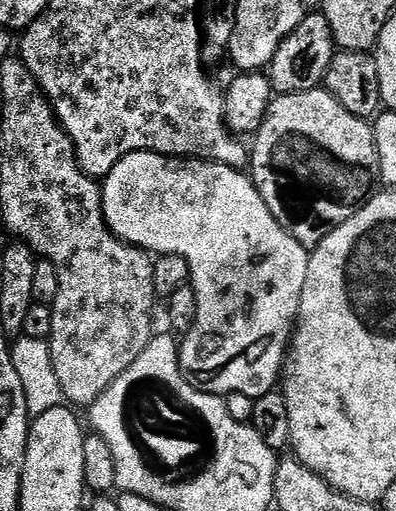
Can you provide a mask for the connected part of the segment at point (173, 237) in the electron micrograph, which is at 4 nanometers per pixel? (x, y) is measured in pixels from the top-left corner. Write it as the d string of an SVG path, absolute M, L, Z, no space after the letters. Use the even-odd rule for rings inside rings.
M139 150L136 154L125 156L117 163L110 174L107 175L102 183L103 191L103 218L107 222L107 226L111 233L120 240L139 240L135 238L159 238L155 242L155 246L159 249L160 255L176 254L181 256L191 269L189 279L190 285L195 287L195 295L199 301L197 308L197 316L195 323L191 325L191 329L186 331L185 338L191 341L191 354L195 358L184 357L181 362L181 373L191 385L196 386L198 390L203 390L207 394L216 396L228 396L227 394L244 394L248 400L254 400L272 393L276 389L277 383L281 378L281 371L285 361L285 351L288 349L293 333L293 323L299 316L299 301L301 300L301 292L305 288L305 280L309 272L309 250L308 247L302 246L293 236L289 236L289 232L285 232L281 228L281 224L277 224L277 220L273 216L273 212L269 212L269 208L265 204L265 200L261 200L261 196L257 192L255 183L243 170L234 170L231 166L221 166L217 162L209 162L206 160L196 161L194 164L169 164L168 159L162 154L155 154L151 150ZM247 318L247 358L239 358L236 362L215 362L219 358L219 354L223 354L227 350L227 346L223 342L219 342L219 338L223 338L227 334L227 329L234 322L243 322Z

